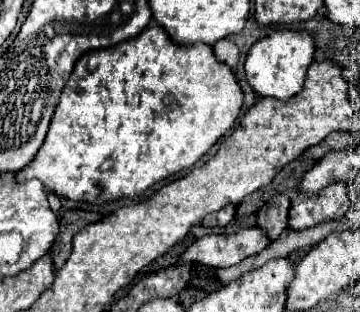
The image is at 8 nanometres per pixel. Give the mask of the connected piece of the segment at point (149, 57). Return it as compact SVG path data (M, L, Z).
M159 26L145 28L137 38L105 50L83 54L73 68L51 118L47 138L37 158L19 170L17 182L37 178L57 196L107 204L141 196L153 184L191 168L235 124L243 106L243 92L229 66L217 62L211 46L175 46Z

